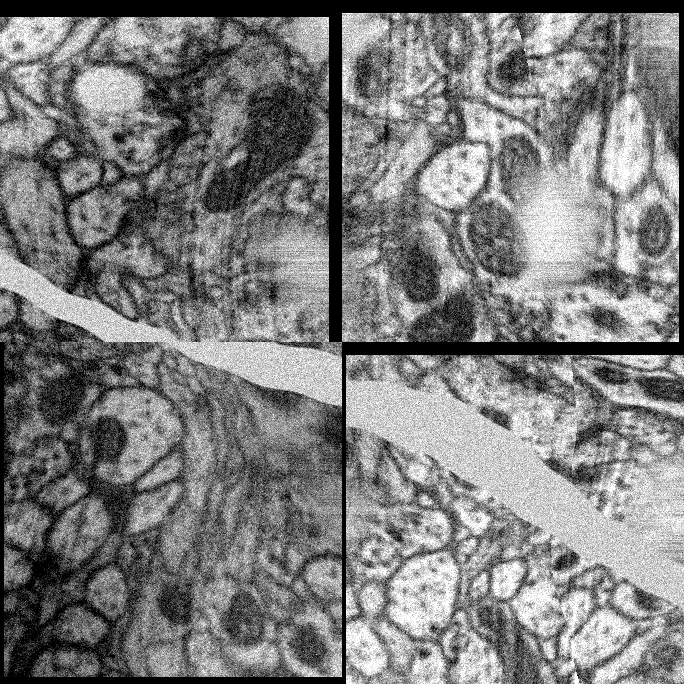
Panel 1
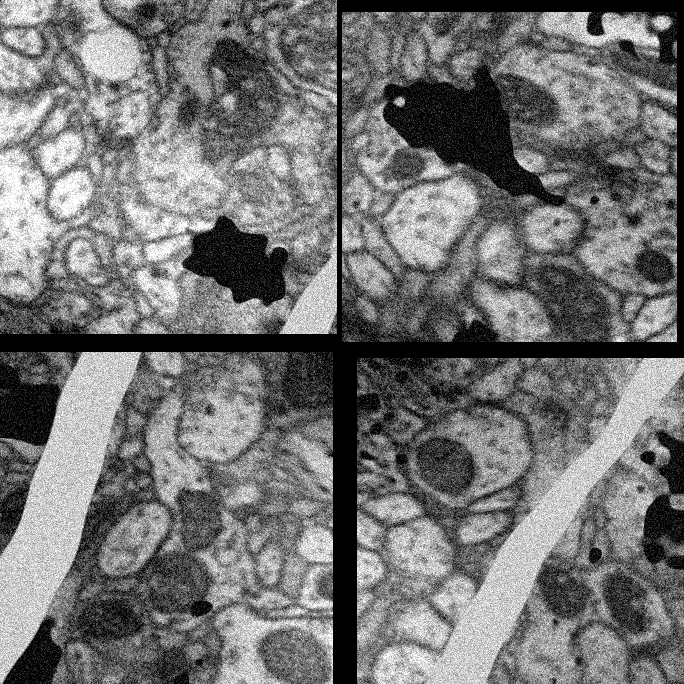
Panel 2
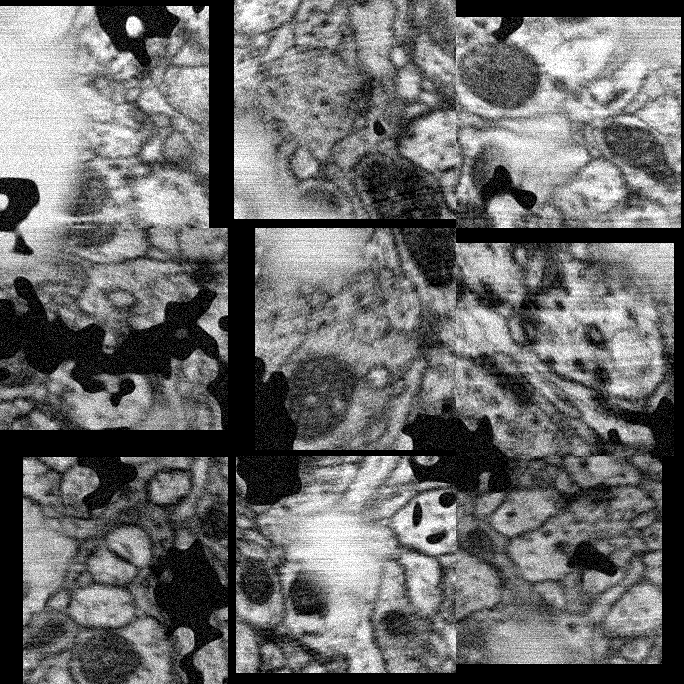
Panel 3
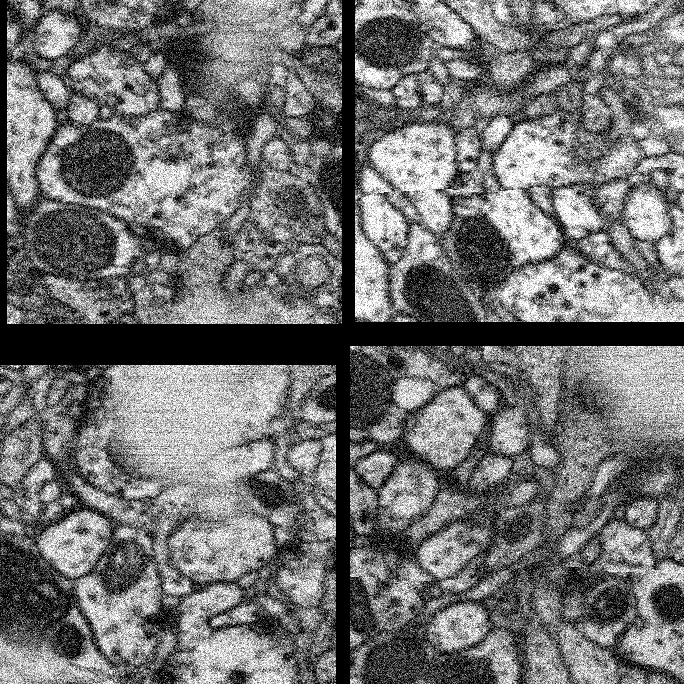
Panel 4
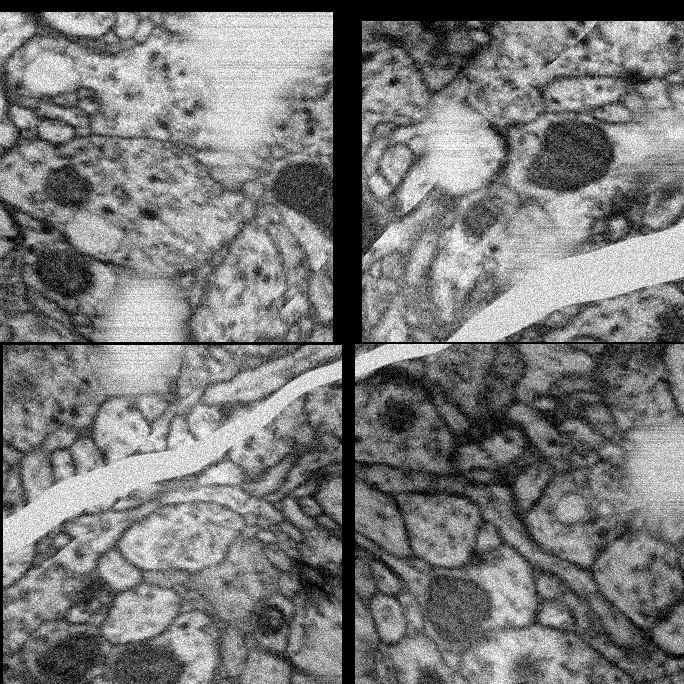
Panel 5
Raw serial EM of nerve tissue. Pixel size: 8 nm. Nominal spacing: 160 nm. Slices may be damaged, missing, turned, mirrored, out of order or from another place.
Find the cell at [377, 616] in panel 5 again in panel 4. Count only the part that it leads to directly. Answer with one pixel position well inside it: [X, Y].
[385, 226]

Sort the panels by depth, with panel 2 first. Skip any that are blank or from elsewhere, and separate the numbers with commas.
2, 1, 3, 4, 5

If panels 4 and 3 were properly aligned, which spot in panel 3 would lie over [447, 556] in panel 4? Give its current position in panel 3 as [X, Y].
[135, 537]

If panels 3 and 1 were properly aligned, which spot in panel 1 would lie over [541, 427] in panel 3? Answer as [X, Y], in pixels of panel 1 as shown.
[547, 415]

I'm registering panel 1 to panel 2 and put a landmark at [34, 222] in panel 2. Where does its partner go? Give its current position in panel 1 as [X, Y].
[68, 258]

